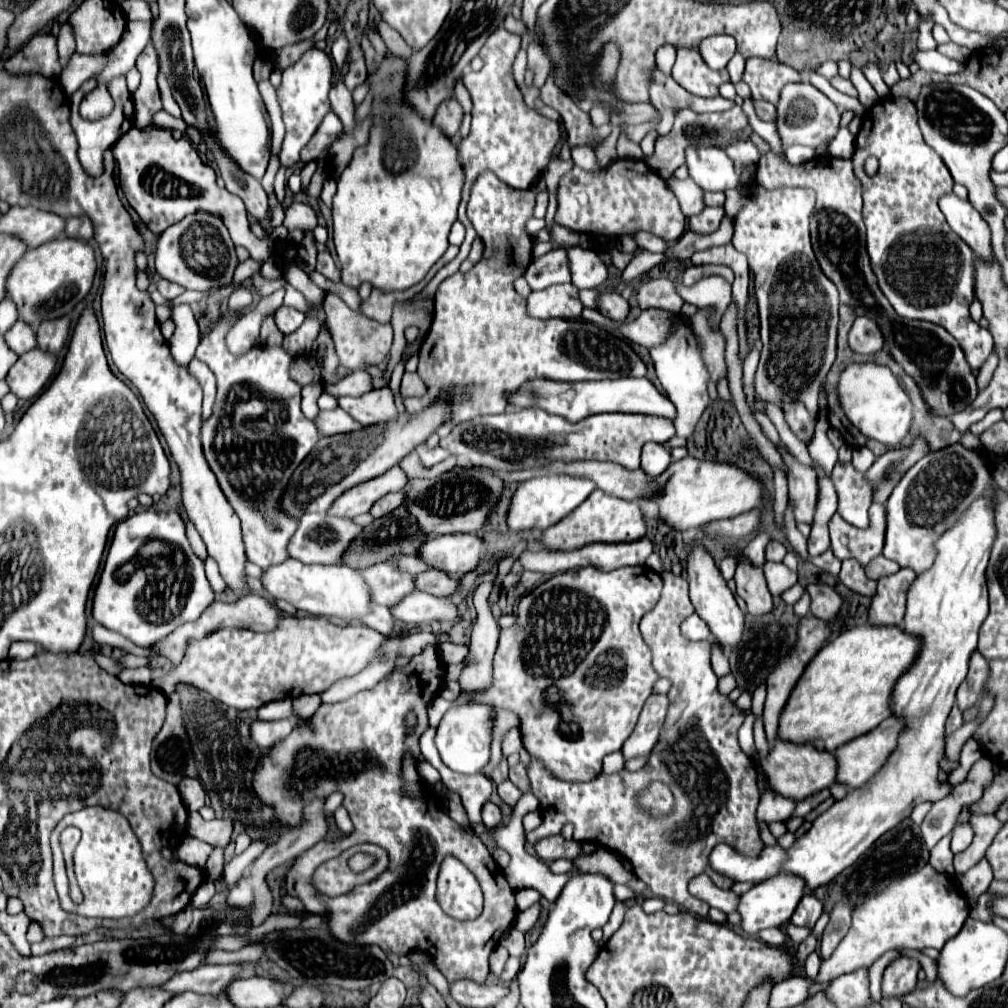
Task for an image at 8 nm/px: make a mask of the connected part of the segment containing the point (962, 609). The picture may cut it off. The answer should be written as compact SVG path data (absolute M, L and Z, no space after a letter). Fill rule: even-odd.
M980 497L976 499L956 521L956 525L940 535L936 541L936 561L934 565L920 573L910 589L908 589L908 605L906 605L906 617L904 617L904 629L908 633L918 633L922 637L922 651L916 659L916 663L910 667L910 671L904 673L896 681L894 693L892 693L892 709L896 709L896 715L906 717L906 731L900 733L896 751L888 757L886 765L862 787L850 789L848 795L840 801L836 801L828 811L816 817L812 829L798 837L790 849L786 849L788 859L782 863L780 873L790 873L796 877L802 877L806 883L806 889L816 889L820 885L830 883L836 875L840 875L846 867L850 867L864 851L870 849L870 845L882 837L886 831L896 827L900 821L904 821L912 809L924 801L938 801L940 797L946 797L946 793L952 791L952 785L942 785L938 781L938 761L944 755L944 723L952 709L952 703L956 699L956 689L964 681L968 673L968 663L972 653L978 645L978 631L984 623L984 617L988 615L988 591L986 591L986 567L990 559L990 551L996 539L996 499L992 497Z

